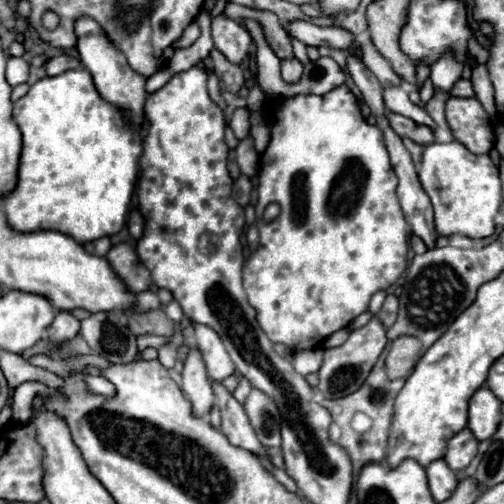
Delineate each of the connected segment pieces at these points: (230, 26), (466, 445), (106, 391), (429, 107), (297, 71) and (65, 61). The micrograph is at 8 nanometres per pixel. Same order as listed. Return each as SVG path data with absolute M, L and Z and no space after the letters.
M224 14L212 20L212 40L216 40L216 48L232 60L232 64L242 64L250 56L252 38L248 30Z
M464 428L448 442L448 452L444 460L452 470L464 470L476 454L478 454L478 440L476 436L472 436L468 428Z
M88 376L86 384L88 384L88 390L94 392L94 394L102 394L102 396L112 396L114 394L114 386L102 376Z
M434 92L434 96L428 100L426 104L426 112L432 116L432 120L438 126L446 126L446 118L444 118L444 104L450 96L444 96L444 92Z
M296 58L282 62L282 78L288 84L296 84L302 78L302 64Z
M60 54L60 56L54 56L46 62L46 74L48 76L58 76L66 70L72 70L72 68L78 68L80 66L80 60L74 58L74 56L68 56L68 54Z

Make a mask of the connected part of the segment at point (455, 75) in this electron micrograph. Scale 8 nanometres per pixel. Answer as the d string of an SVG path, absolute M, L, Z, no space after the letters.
M452 52L440 56L440 60L436 60L432 64L432 72L430 72L434 88L448 92L452 88L452 84L462 76L462 70L464 70L464 64L460 60L456 60Z

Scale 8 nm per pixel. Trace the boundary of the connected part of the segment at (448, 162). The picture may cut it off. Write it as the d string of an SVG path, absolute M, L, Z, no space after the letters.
M456 140L448 144L432 142L424 148L422 162L418 166L418 178L432 200L436 230L440 234L488 238L496 232L494 216L502 204L502 182L498 168L488 154L472 154Z

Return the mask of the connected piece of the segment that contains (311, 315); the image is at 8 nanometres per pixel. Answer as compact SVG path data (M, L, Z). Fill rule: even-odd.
M338 86L330 90L328 94L322 96L294 96L286 98L280 102L280 106L274 110L272 116L272 138L262 154L262 170L258 174L258 204L256 204L256 224L260 230L260 244L258 248L248 256L242 268L242 278L244 278L244 290L248 304L256 310L256 320L264 334L276 344L284 344L290 354L300 352L300 350L310 350L320 346L330 334L334 334L340 328L346 328L356 316L368 310L372 294L378 290L390 288L398 276L406 270L406 254L408 254L408 222L404 220L404 212L400 212L400 202L396 196L396 174L392 172L390 160L388 160L388 150L384 148L384 136L380 128L370 126L362 114L360 106L354 98L354 94L346 86ZM270 202L280 204L280 216L272 222L264 220L264 208Z

